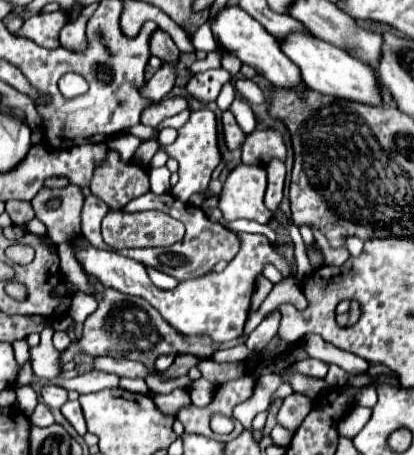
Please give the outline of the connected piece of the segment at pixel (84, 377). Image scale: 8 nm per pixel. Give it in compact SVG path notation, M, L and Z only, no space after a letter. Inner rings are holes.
M92 369L88 373L82 373L74 379L52 379L54 385L60 385L68 391L78 391L78 393L92 393L92 391L102 391L108 387L118 387L120 385L120 377L112 375L112 373L102 373L98 369Z

